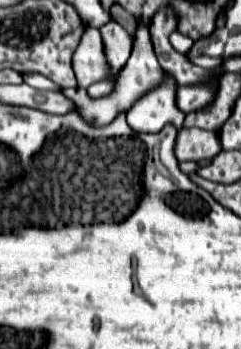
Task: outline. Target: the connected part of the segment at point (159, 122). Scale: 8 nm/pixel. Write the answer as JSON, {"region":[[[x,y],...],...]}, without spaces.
{"region":[[[167,73],[159,87],[146,93],[127,112],[127,125],[135,133],[159,133],[167,123],[173,123],[177,129],[181,129],[185,113],[181,113],[175,105],[175,91],[177,83]]]}

